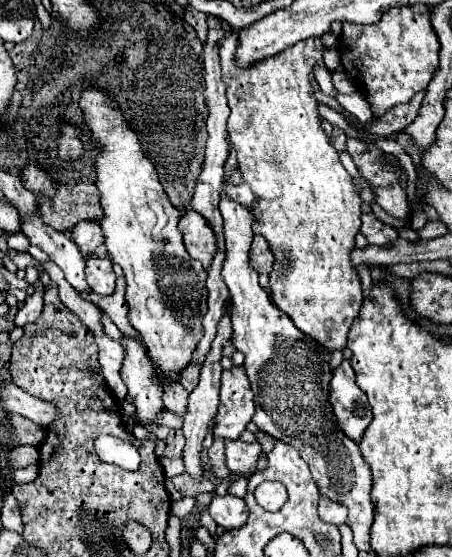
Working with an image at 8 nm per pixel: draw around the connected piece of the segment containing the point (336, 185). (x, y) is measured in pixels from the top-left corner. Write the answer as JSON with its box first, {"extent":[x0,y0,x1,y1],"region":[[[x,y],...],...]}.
{"extent":[220,31,364,351],"region":[[[238,31],[224,39],[224,47],[220,49],[224,81],[228,85],[228,105],[232,109],[232,115],[228,117],[228,133],[238,155],[242,179],[252,187],[256,195],[256,203],[252,205],[252,231],[266,239],[274,255],[274,265],[270,273],[272,301],[292,319],[292,323],[304,335],[312,337],[318,345],[328,351],[344,351],[346,335],[352,321],[358,317],[364,299],[360,277],[350,259],[356,235],[360,233],[362,225],[362,199],[360,195],[356,195],[356,189],[352,187],[352,177],[342,167],[340,157],[330,145],[328,135],[320,133],[320,115],[316,109],[318,101],[308,77],[314,65],[322,63],[324,45],[318,37],[306,39],[304,43],[296,43],[296,47],[290,47],[288,51],[272,59],[264,59],[252,65],[252,69],[244,73],[234,65],[236,47]]]}

